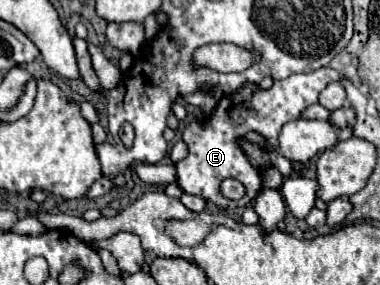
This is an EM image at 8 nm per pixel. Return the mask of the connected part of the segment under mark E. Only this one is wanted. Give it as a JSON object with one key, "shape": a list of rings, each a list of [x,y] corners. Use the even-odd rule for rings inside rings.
{"shape":[[[322,67],[312,73],[290,75],[288,79],[274,81],[270,89],[260,89],[258,85],[244,85],[236,95],[220,99],[218,107],[214,109],[208,121],[204,121],[202,125],[200,121],[194,121],[184,129],[182,139],[188,145],[188,157],[176,163],[176,181],[182,187],[182,191],[212,201],[222,209],[246,207],[248,203],[252,203],[252,199],[256,199],[256,195],[262,191],[262,177],[260,171],[248,163],[236,139],[252,129],[264,135],[270,147],[276,147],[276,139],[282,125],[298,119],[308,105],[314,105],[318,101],[318,93],[334,81],[340,81],[340,75],[332,67]],[[226,177],[234,177],[246,187],[246,195],[240,201],[226,201],[226,197],[222,197],[220,183]]]}

